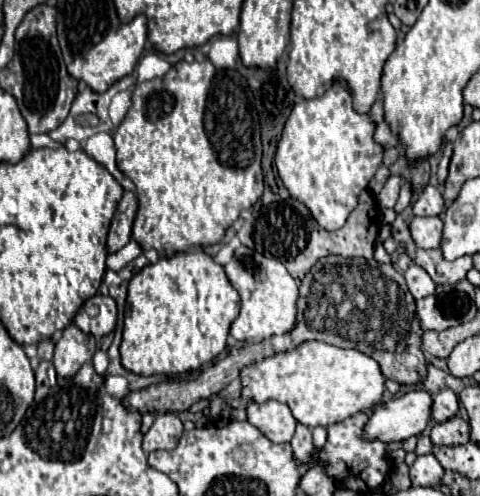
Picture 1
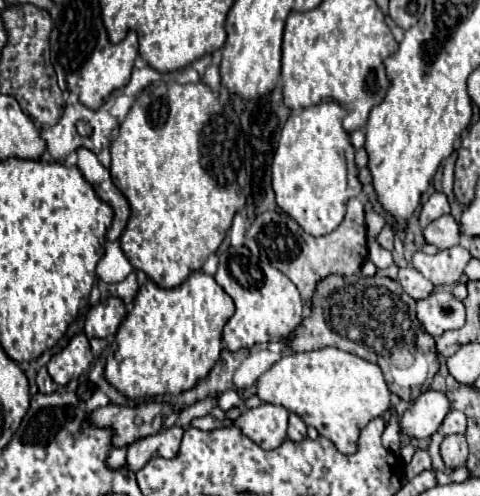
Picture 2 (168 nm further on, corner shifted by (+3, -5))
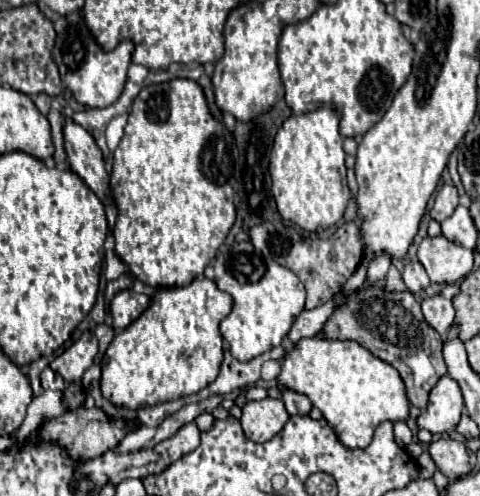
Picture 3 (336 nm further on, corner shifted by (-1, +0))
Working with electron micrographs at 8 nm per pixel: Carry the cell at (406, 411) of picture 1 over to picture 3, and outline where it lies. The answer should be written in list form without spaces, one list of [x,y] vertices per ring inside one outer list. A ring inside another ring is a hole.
[[[446,374],[430,390],[430,398],[422,414],[416,418],[418,428],[430,430],[432,434],[444,434],[458,424],[464,408],[464,398],[458,384]]]

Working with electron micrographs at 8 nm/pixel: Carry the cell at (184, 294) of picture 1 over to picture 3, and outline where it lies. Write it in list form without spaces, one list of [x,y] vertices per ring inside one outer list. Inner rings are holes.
[[[196,278],[192,284],[182,288],[162,288],[152,296],[150,306],[134,320],[128,328],[120,330],[118,336],[108,346],[102,360],[102,394],[118,404],[128,408],[144,408],[182,396],[190,396],[212,384],[218,376],[222,364],[222,334],[218,330],[222,318],[232,310],[230,294],[218,290],[214,280]]]

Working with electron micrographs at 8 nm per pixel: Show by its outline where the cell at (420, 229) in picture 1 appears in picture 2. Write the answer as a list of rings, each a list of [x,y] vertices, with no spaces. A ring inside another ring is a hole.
[[[442,215],[424,229],[424,239],[438,249],[450,249],[460,243],[460,225],[452,215]]]

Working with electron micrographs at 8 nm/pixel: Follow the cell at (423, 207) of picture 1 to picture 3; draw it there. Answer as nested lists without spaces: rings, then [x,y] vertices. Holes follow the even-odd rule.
[[[442,186],[436,194],[436,200],[434,200],[434,206],[430,210],[430,216],[432,220],[436,222],[442,222],[444,218],[448,218],[454,208],[458,206],[458,192],[454,186]]]

